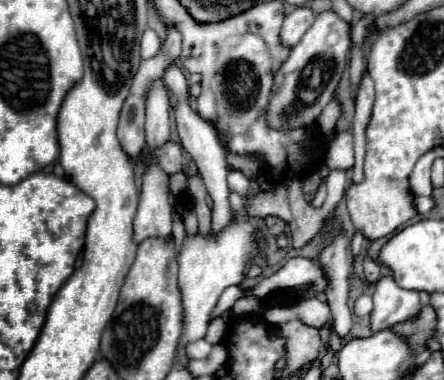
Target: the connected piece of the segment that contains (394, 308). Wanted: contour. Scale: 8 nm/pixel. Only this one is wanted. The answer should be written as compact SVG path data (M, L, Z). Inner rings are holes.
M385 275L377 281L373 293L375 309L371 313L371 329L383 331L395 323L415 317L421 309L419 293L401 289L391 275Z

